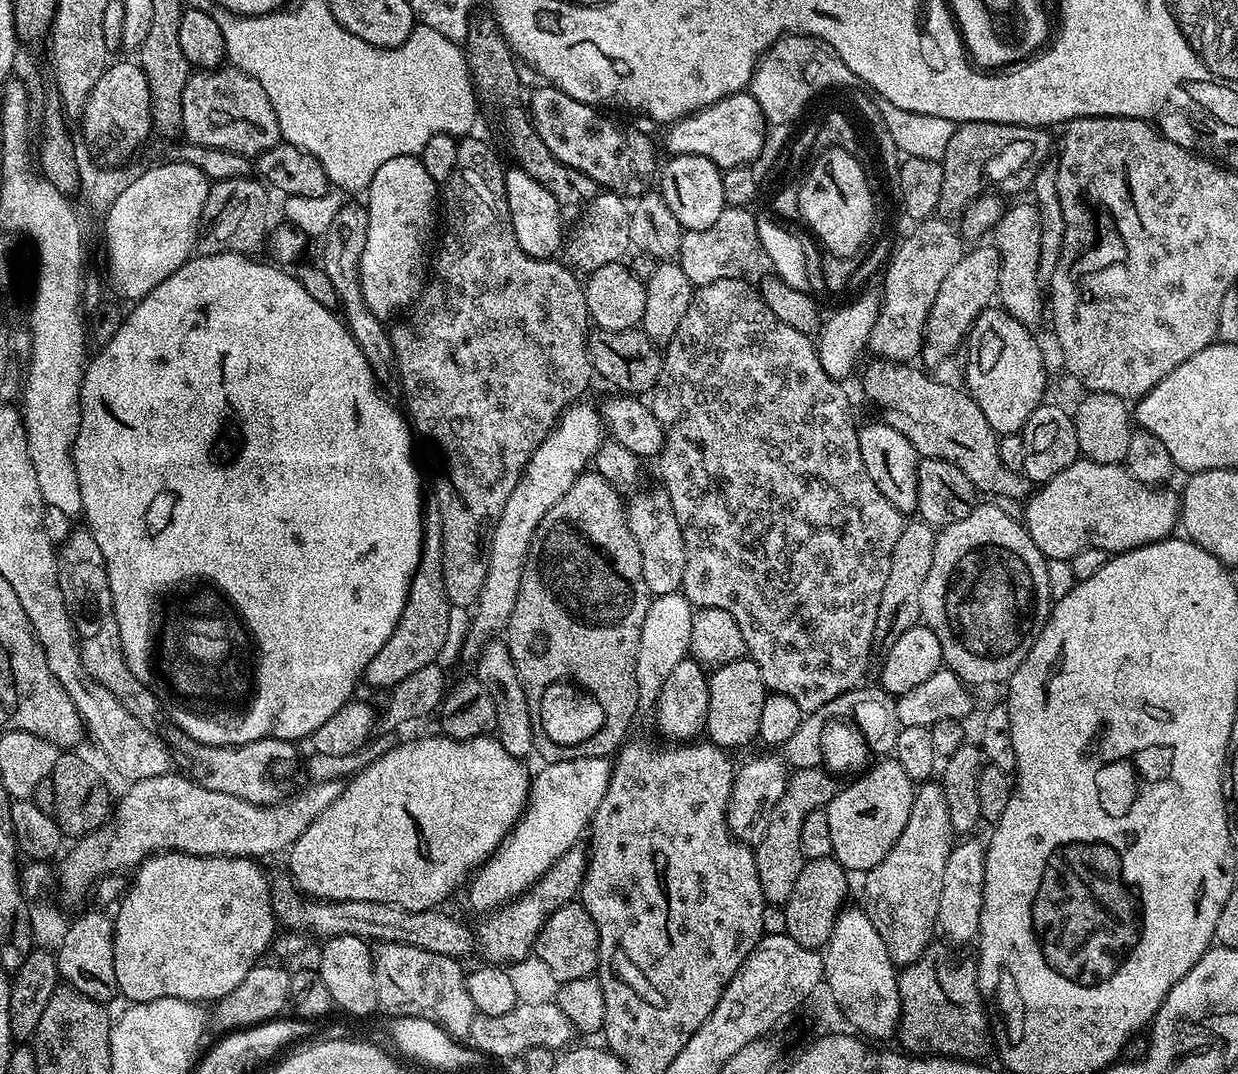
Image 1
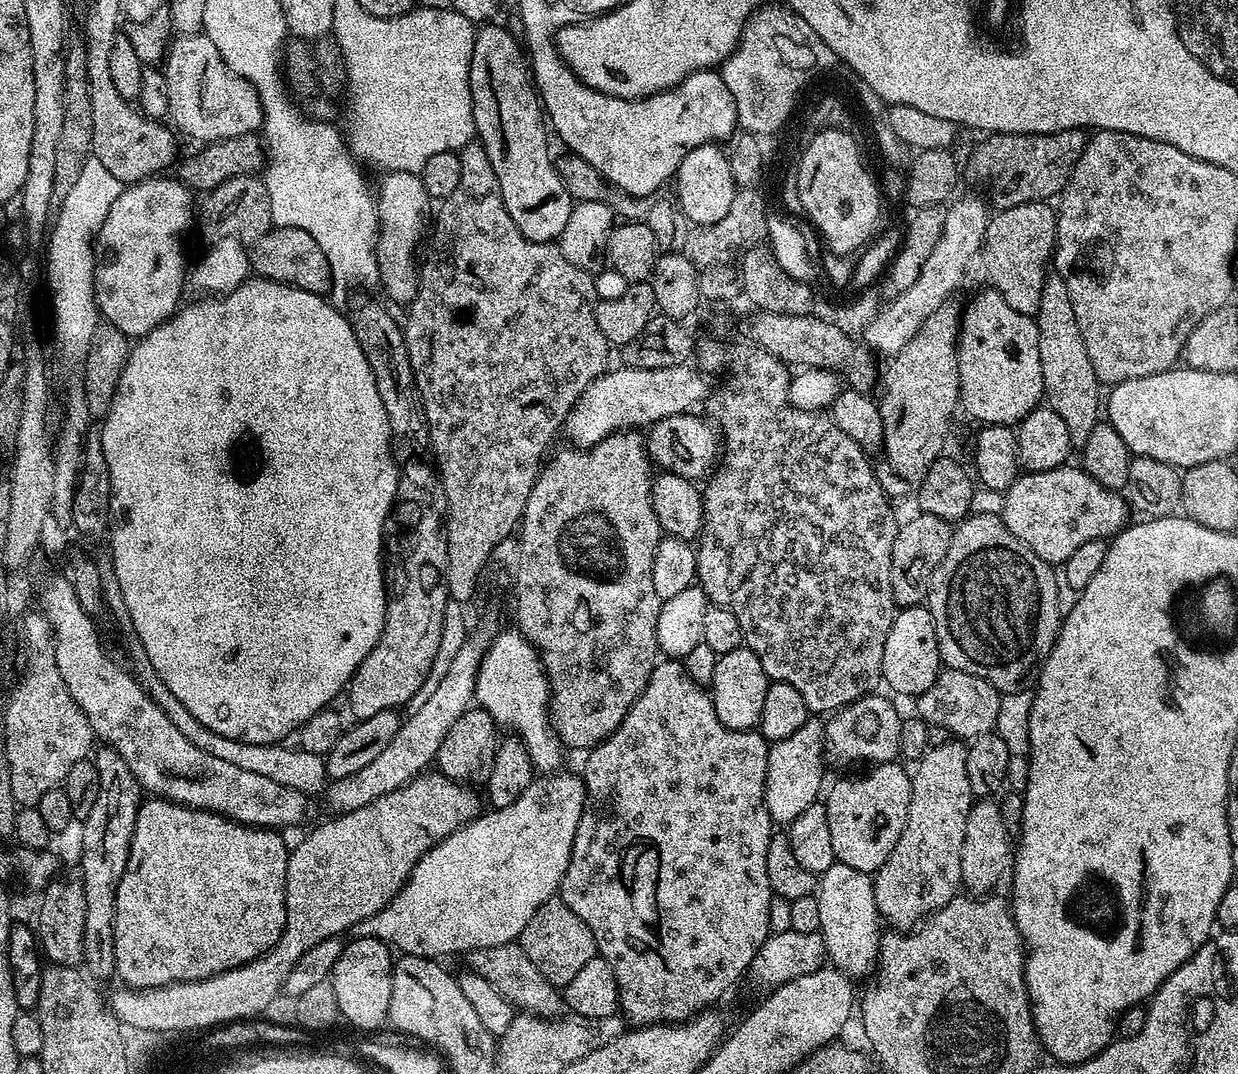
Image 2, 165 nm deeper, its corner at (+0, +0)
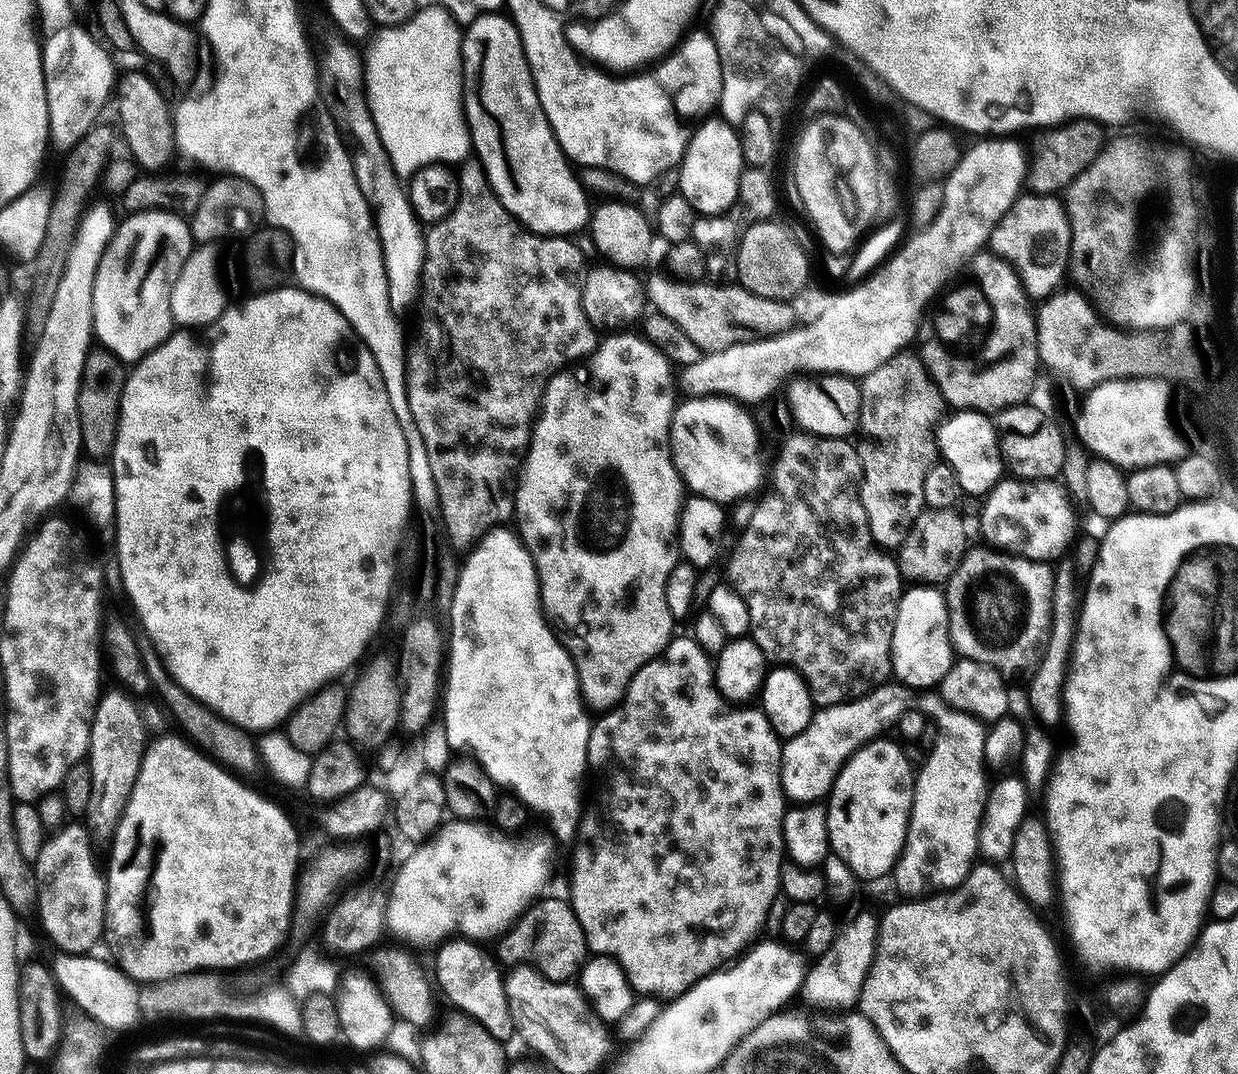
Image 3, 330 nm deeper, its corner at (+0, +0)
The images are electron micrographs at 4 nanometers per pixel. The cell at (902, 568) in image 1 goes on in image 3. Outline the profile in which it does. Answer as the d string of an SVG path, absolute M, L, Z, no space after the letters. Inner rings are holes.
M925 508L918 514L908 537L900 543L898 549L900 574L905 581L915 582L920 586L947 585L970 547L964 520L958 513L956 508Z

